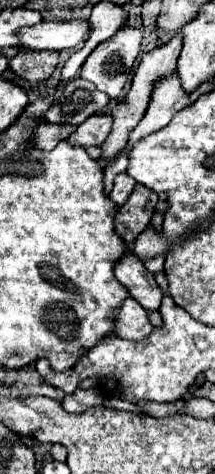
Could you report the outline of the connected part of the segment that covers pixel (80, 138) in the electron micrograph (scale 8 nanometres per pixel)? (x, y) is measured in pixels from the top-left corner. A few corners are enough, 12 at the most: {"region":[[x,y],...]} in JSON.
{"region":[[109,113],[91,115],[69,137],[73,145],[101,145],[113,125]]}

